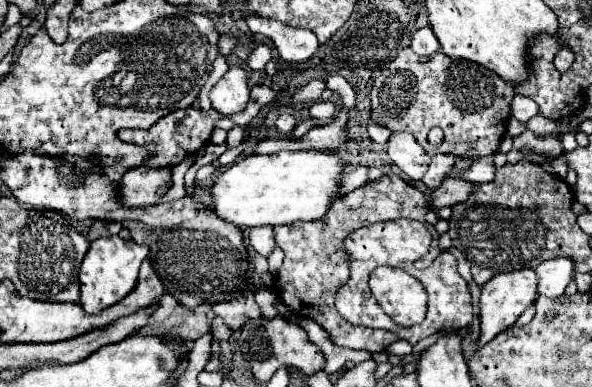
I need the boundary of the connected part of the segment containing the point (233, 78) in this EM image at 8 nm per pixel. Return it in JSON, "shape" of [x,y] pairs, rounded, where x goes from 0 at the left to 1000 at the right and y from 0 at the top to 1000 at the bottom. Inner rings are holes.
{"shape":[[[389,171],[385,186],[358,222],[351,248],[358,258],[358,274],[375,295],[395,295],[412,284],[422,253],[419,196],[412,176]]]}

